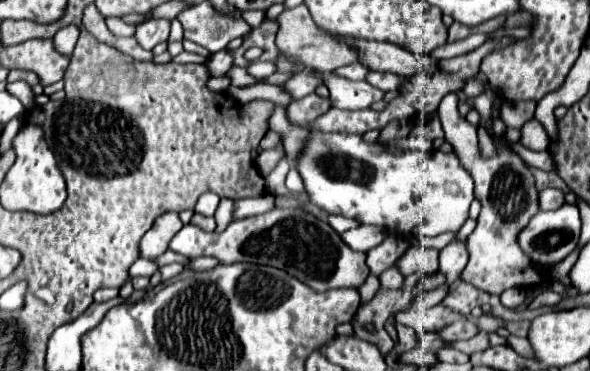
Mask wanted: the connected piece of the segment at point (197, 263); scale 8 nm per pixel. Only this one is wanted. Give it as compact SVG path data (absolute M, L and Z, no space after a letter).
M192 258L192 260L186 264L186 268L188 268L188 270L210 270L210 268L214 268L216 264L218 264L216 258Z

